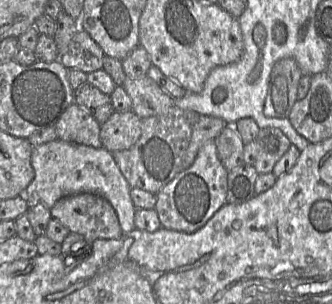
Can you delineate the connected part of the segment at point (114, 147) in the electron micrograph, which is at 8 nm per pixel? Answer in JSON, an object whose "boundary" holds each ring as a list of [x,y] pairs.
{"boundary":[[[132,110],[114,111],[110,118],[101,124],[100,140],[109,152],[131,148],[142,133],[142,119]]]}

